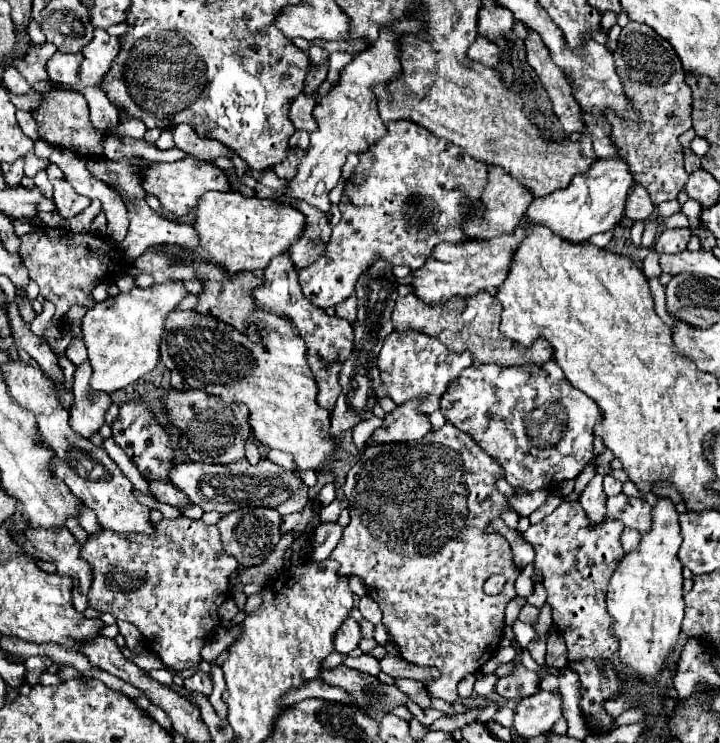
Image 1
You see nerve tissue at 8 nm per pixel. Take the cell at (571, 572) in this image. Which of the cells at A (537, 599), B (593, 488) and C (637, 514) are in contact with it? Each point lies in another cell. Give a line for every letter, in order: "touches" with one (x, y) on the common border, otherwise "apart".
A: touches (546, 592)
B: touches (587, 516)
C: touches (616, 521)

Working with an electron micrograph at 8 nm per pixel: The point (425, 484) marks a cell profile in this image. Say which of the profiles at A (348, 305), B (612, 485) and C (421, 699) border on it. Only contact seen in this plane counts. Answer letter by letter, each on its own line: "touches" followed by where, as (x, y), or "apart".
A: apart
B: apart
C: touches (426, 691)

